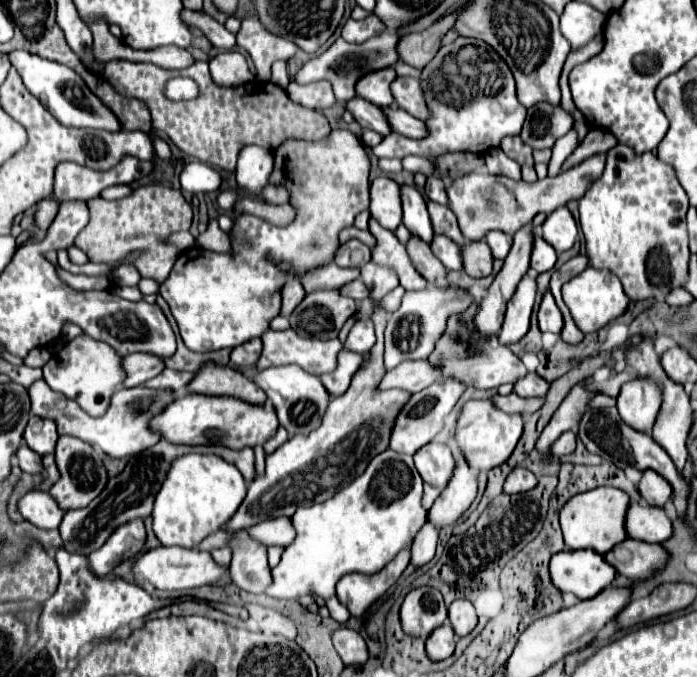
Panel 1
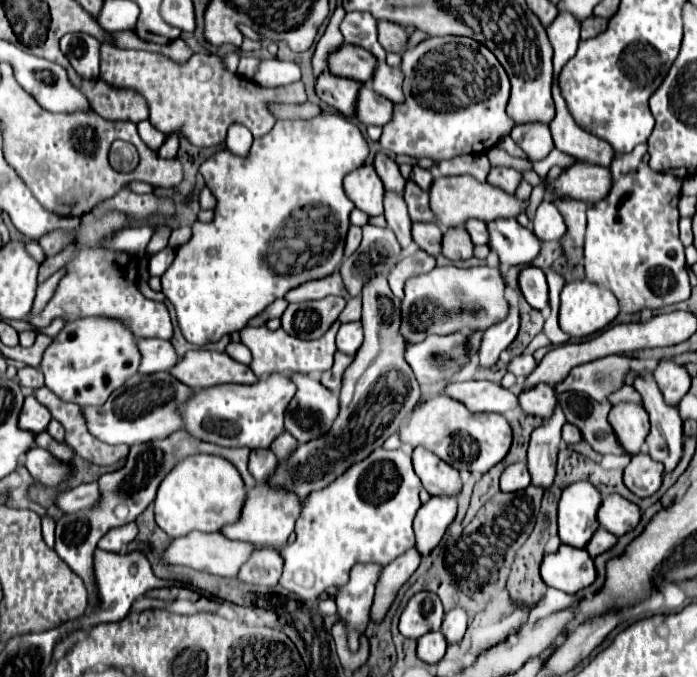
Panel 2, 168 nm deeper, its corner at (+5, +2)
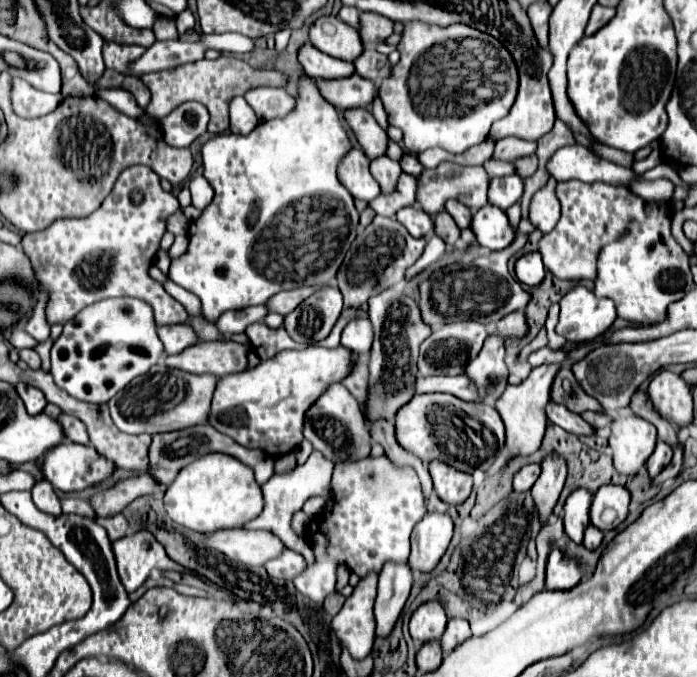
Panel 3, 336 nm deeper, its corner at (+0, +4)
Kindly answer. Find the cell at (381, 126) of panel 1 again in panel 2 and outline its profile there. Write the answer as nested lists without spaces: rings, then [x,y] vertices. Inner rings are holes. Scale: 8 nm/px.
[[[324,70],[316,78],[316,96],[344,116],[354,116],[360,86],[362,84],[352,82],[352,78],[336,78],[334,74]]]

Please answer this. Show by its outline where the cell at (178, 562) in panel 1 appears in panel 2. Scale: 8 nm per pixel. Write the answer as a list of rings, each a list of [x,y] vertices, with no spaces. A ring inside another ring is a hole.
[[[192,532],[188,536],[176,538],[164,552],[164,560],[168,564],[182,564],[182,566],[190,566],[194,570],[202,570],[208,574],[234,578],[234,576],[238,576],[240,566],[244,562],[248,562],[248,558],[252,556],[254,550],[256,550],[254,544],[224,538],[224,534],[220,534],[220,532]]]

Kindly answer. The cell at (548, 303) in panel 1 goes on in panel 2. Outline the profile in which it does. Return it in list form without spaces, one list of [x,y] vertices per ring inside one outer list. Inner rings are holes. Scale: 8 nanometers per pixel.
[[[536,266],[522,268],[522,272],[518,274],[518,284],[520,284],[520,290],[522,290],[526,302],[532,308],[536,308],[536,310],[546,308],[546,304],[548,304],[548,284],[546,284],[544,270],[540,270]]]

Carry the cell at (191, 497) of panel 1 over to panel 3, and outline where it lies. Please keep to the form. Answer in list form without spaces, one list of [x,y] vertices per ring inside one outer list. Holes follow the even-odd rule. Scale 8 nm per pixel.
[[[219,452],[205,454],[187,464],[165,492],[167,516],[189,530],[203,534],[243,526],[245,522],[257,518],[261,514],[261,508],[261,488],[255,484],[253,470],[245,468],[245,464],[233,456]]]

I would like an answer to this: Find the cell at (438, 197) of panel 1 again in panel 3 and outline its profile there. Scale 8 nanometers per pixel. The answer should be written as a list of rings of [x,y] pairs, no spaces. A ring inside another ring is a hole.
[[[405,154],[405,158],[401,160],[401,168],[403,168],[403,172],[407,172],[407,174],[411,174],[411,176],[419,176],[419,174],[423,172],[421,162],[419,162],[417,156],[413,156],[413,154]]]

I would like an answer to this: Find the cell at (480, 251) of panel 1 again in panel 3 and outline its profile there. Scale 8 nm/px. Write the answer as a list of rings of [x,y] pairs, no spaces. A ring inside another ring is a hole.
[[[443,212],[441,216],[435,216],[435,234],[443,238],[443,242],[449,246],[455,246],[455,242],[461,238],[459,226],[447,212]]]

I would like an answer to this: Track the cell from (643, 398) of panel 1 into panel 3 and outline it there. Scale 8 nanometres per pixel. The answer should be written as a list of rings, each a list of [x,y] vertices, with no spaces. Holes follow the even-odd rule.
[[[627,414],[611,422],[609,448],[613,452],[613,464],[617,472],[637,474],[645,468],[645,460],[653,454],[657,442],[657,430],[651,422]]]

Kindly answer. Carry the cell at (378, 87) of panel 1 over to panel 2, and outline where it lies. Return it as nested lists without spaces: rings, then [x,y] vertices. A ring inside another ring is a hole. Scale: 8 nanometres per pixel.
[[[342,44],[328,54],[328,68],[336,76],[354,78],[358,82],[368,82],[376,68],[376,58],[354,44]]]

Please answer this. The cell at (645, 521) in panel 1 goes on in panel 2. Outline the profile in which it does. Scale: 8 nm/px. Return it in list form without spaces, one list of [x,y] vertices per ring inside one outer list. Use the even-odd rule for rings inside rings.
[[[610,494],[602,500],[596,518],[602,528],[612,532],[614,536],[622,536],[640,522],[640,508],[620,494]]]

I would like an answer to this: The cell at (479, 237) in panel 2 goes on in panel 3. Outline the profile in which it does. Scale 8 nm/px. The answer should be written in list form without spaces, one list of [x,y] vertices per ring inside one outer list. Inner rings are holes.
[[[449,200],[449,204],[447,204],[447,212],[453,216],[453,220],[457,222],[459,228],[471,228],[473,212],[471,212],[469,208],[465,208],[465,204],[459,204],[457,200]]]

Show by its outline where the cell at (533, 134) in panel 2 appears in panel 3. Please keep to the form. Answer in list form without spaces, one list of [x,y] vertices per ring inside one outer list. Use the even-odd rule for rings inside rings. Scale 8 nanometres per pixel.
[[[507,136],[497,140],[495,144],[495,154],[493,158],[497,160],[515,160],[515,158],[523,158],[523,156],[531,156],[537,152],[537,142],[529,142],[529,140],[521,140],[517,136]]]

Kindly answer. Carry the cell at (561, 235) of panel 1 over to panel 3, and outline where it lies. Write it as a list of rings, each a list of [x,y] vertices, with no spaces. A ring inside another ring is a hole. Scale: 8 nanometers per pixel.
[[[549,178],[547,186],[541,188],[529,206],[529,220],[535,228],[539,228],[543,234],[551,232],[559,220],[559,204],[557,198],[553,196],[553,186],[557,182],[553,178]]]

